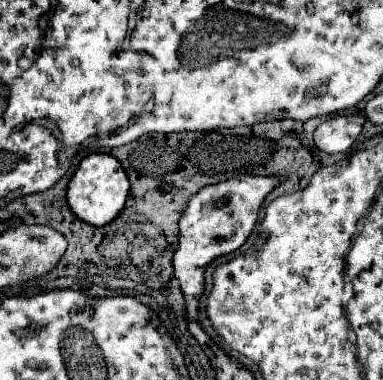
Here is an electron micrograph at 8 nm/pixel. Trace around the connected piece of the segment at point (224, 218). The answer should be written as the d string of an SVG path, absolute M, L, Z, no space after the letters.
M238 176L202 188L190 198L180 218L180 244L174 252L174 272L184 296L198 298L204 292L204 272L214 258L238 250L250 236L264 198L282 182L280 176Z

